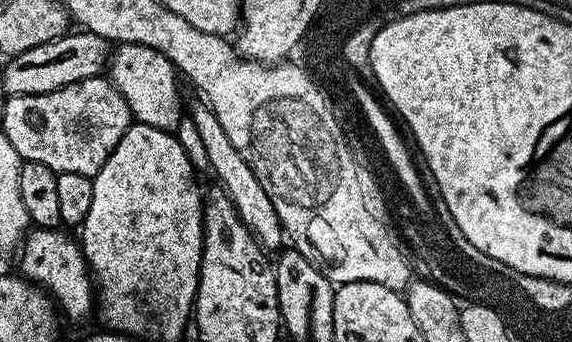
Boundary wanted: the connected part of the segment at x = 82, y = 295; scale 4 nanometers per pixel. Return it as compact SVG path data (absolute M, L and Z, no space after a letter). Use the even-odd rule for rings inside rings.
M29 229L28 237L19 251L19 273L27 281L43 288L58 303L58 310L72 322L80 322L94 310L94 279L84 258L84 251L77 239L63 229Z

